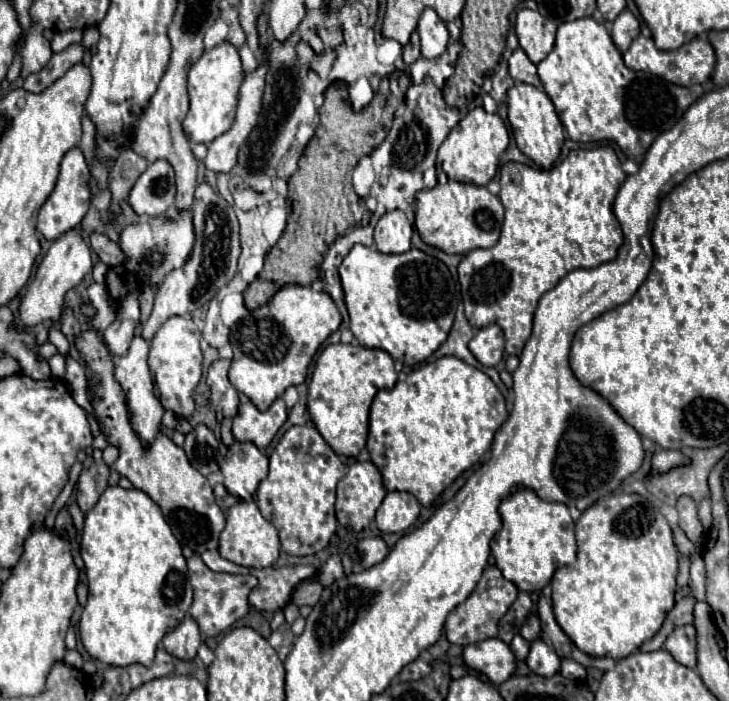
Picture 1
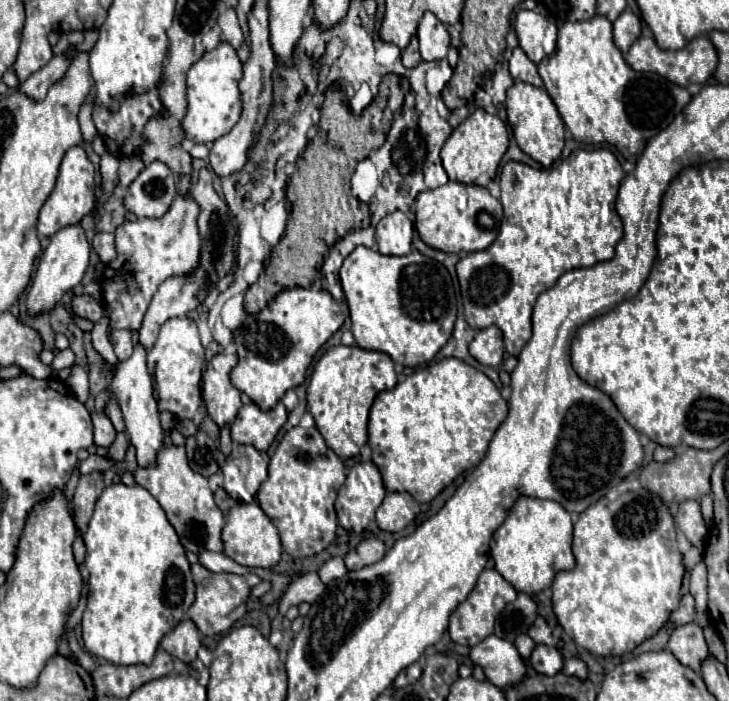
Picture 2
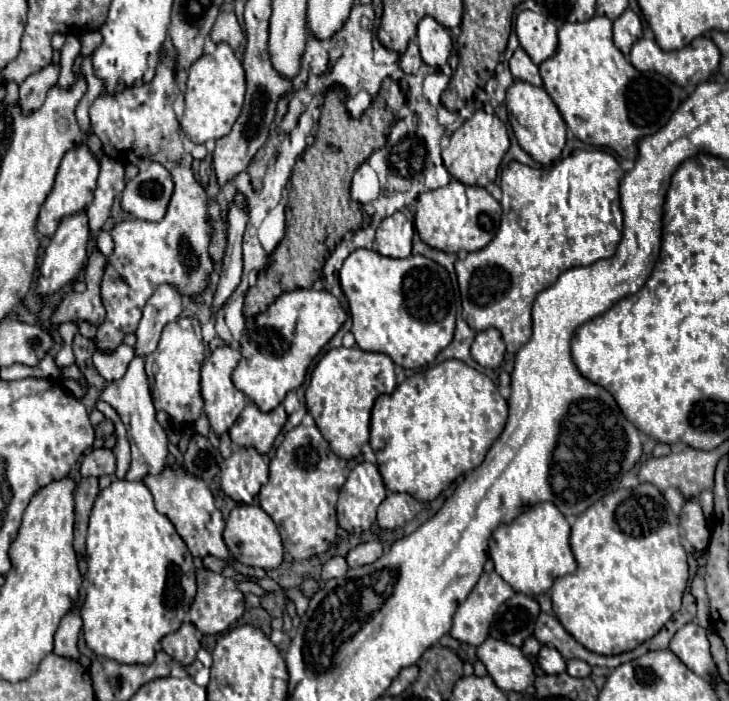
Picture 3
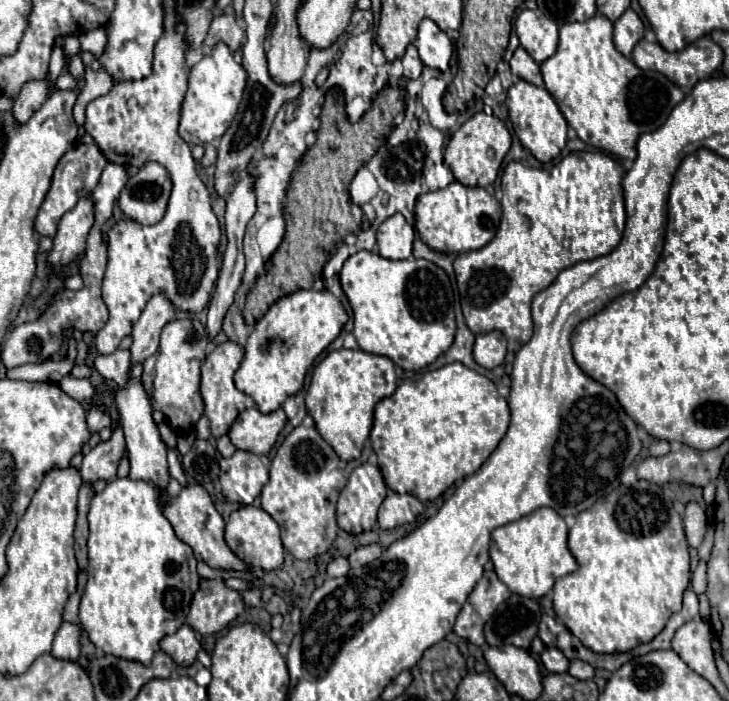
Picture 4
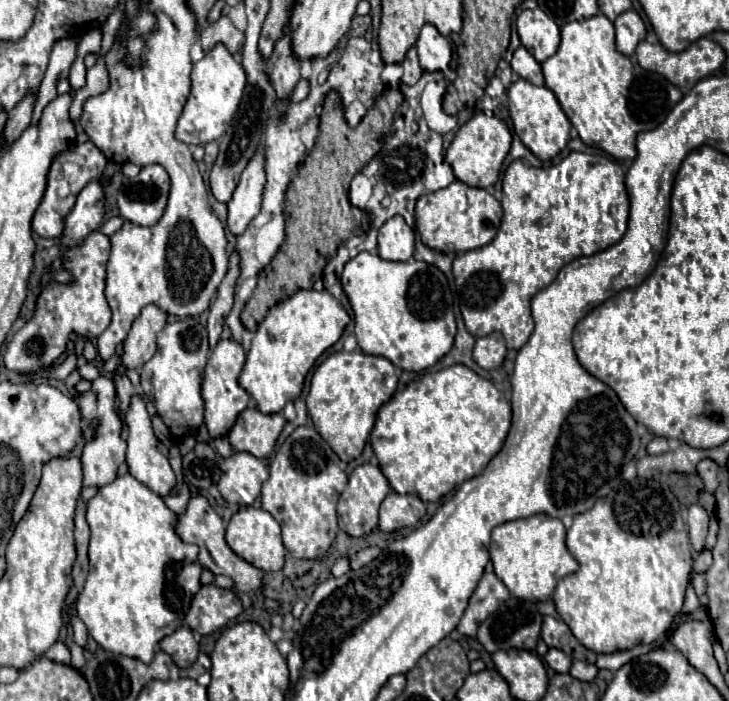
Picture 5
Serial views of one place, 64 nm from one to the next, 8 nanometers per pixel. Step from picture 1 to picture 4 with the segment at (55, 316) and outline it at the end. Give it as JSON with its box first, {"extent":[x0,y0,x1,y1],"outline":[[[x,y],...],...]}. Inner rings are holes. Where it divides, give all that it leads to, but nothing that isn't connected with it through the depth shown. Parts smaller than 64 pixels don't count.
{"extent":[48,194,94,268],"outline":[[[88,194],[80,198],[78,204],[70,212],[66,212],[58,224],[54,246],[48,256],[54,268],[64,268],[74,258],[84,254],[86,238],[92,226],[94,226],[94,200]]]}

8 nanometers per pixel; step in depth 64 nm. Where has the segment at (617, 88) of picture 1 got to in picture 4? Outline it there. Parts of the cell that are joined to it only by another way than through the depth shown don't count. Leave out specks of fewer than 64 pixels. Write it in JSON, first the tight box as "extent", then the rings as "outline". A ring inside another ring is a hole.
{"extent":[540,14,684,160],"outline":[[[596,14],[586,22],[564,24],[560,28],[560,46],[556,54],[550,56],[544,64],[540,64],[540,68],[542,68],[546,90],[552,94],[552,98],[560,106],[560,112],[564,114],[568,124],[578,132],[578,138],[582,142],[606,150],[618,158],[634,160],[638,136],[660,128],[666,122],[672,108],[684,98],[684,92],[658,72],[644,74],[632,60],[616,52],[612,42],[612,28],[614,28],[612,22],[602,14]]]}

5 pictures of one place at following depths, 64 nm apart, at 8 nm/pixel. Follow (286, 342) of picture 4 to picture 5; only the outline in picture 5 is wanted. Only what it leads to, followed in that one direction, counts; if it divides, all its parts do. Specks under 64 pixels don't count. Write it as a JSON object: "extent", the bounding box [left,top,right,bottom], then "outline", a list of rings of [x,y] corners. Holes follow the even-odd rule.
{"extent":[240,290,350,412],"outline":[[[298,290],[294,296],[276,304],[268,312],[254,334],[244,370],[240,374],[240,386],[256,400],[260,412],[280,412],[286,402],[300,396],[308,370],[326,348],[338,342],[348,322],[350,316],[328,290]]]}

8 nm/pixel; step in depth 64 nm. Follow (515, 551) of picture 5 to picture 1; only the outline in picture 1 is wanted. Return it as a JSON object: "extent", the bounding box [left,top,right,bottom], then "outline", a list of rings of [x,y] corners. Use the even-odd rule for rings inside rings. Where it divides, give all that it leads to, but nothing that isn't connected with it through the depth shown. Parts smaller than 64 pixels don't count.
{"extent":[492,490,576,592],"outline":[[[518,490],[500,504],[502,532],[496,534],[498,548],[492,548],[496,566],[506,580],[514,582],[522,592],[536,592],[550,584],[554,572],[576,560],[574,522],[560,502],[546,502],[532,490]]]}

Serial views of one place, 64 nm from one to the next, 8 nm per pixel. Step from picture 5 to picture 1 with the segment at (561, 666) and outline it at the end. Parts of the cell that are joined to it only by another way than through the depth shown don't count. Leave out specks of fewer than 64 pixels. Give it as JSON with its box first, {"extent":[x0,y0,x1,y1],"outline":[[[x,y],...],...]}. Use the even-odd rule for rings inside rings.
{"extent":[526,640,560,676],"outline":[[[542,640],[532,642],[526,664],[534,674],[540,674],[540,676],[552,676],[560,670],[558,654],[552,650],[552,646],[548,646]]]}

